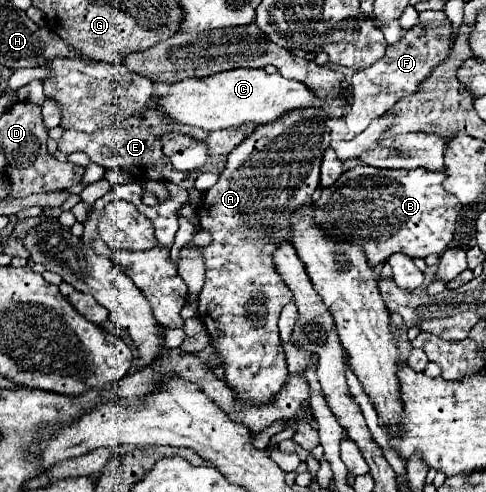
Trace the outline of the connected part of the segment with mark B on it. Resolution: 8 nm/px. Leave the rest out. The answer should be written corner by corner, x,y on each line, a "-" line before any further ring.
357,165
347,169
333,187
319,191
315,197
315,221
333,239
361,245
371,267
385,263
393,253
405,253
413,259
425,259
431,253
439,255
449,247
461,211
461,201
443,189
443,181
443,171
375,169

